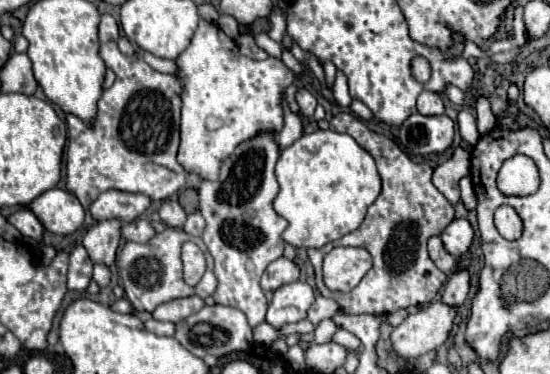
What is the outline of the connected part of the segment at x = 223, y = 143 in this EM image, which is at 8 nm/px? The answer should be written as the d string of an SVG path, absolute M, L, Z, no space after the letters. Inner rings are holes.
M200 20L200 26L190 46L176 58L180 66L178 80L182 84L182 124L180 124L180 150L178 162L188 174L196 174L202 180L216 180L222 162L242 142L252 140L260 132L278 134L284 126L282 92L292 84L294 72L288 70L282 60L268 56L266 60L252 60L240 54L236 42L228 38L216 24Z

